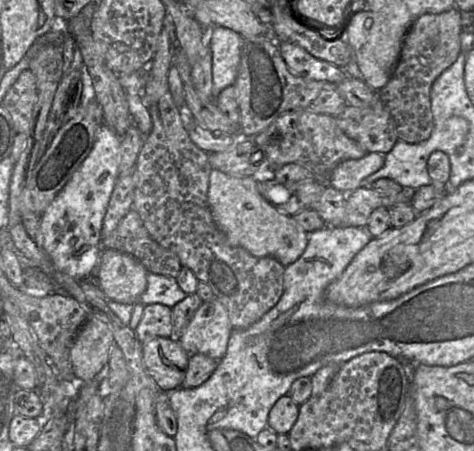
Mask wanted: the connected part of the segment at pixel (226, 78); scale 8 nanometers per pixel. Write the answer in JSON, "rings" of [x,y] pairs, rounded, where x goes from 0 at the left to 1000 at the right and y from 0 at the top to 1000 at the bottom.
{"rings":[[[468,58],[439,67],[439,102],[447,118],[447,213],[451,220],[477,193],[492,188],[506,144],[515,84]]]}

